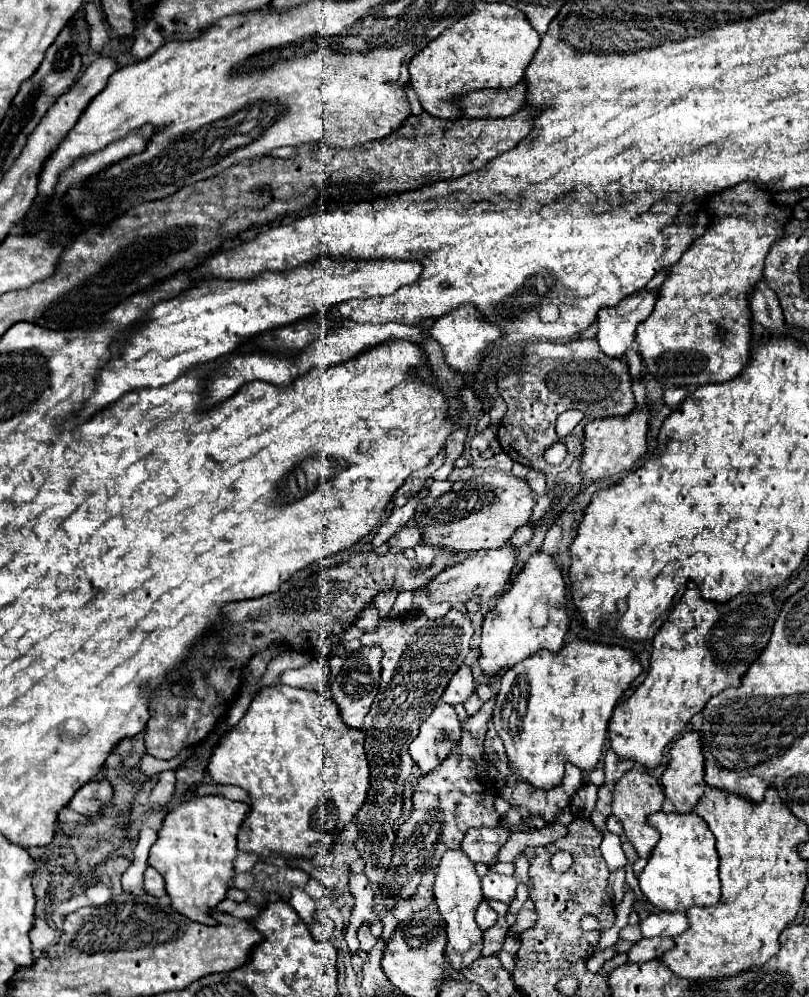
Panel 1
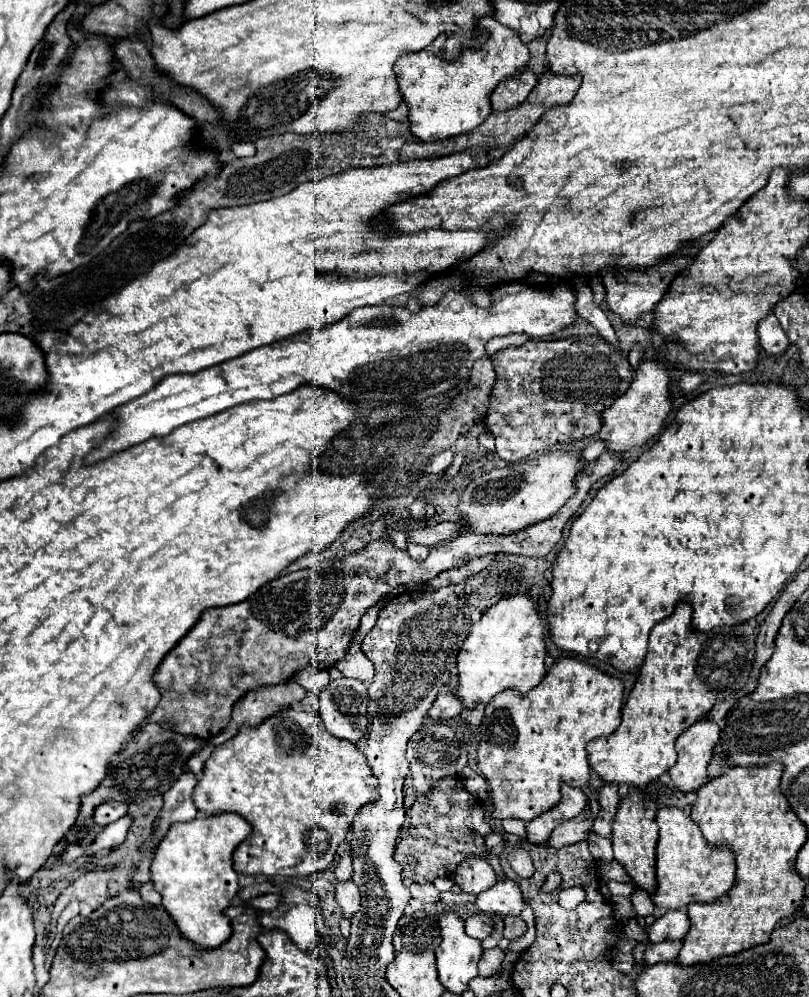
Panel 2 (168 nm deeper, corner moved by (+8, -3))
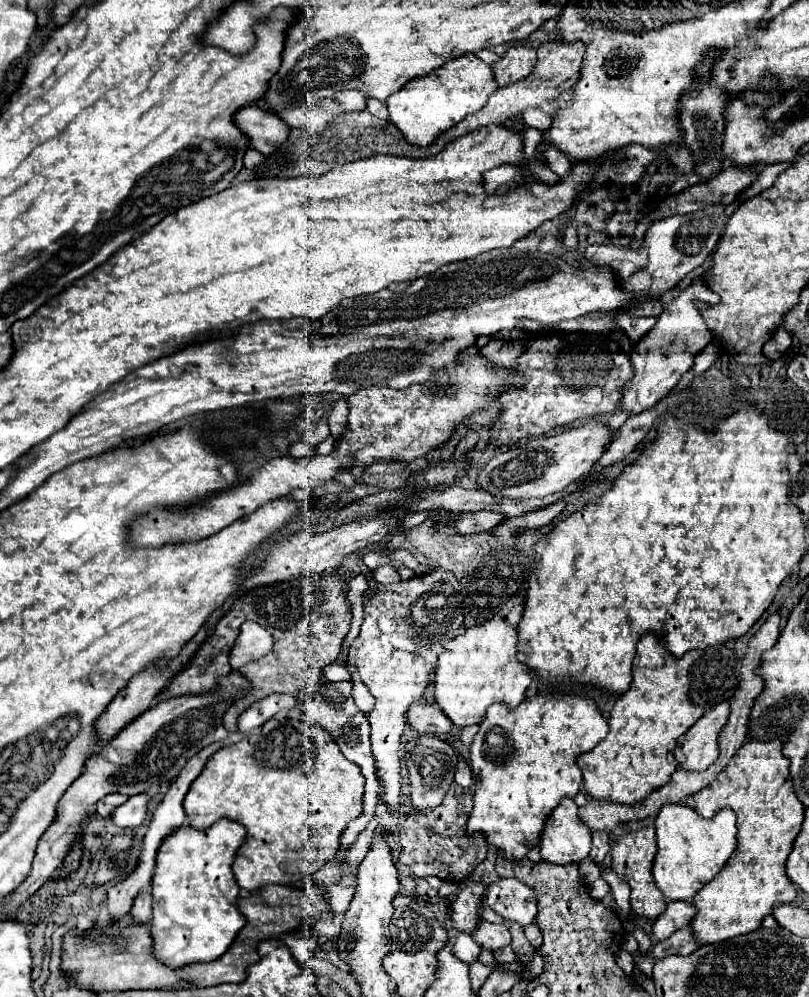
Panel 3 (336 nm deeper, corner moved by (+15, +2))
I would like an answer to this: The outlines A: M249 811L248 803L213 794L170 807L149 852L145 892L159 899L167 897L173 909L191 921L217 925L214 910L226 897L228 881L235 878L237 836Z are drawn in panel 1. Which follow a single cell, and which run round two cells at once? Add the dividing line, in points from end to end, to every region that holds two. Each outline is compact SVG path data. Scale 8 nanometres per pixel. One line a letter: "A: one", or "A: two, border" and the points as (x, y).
A: two, border (149, 866), (163, 879), (167, 896)

